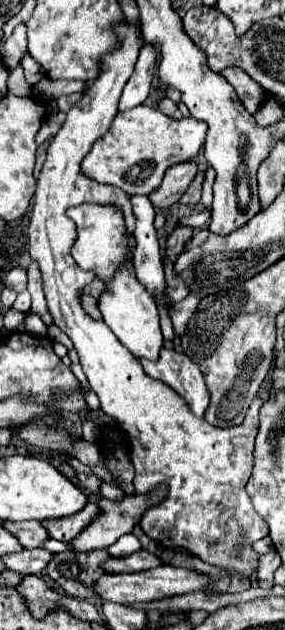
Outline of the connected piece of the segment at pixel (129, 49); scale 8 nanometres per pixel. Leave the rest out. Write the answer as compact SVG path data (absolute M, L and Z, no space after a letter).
M125 18L125 22L115 24L113 30L119 40L119 48L101 58L99 76L85 88L83 98L71 106L61 130L47 148L47 158L33 196L29 252L43 272L45 298L53 322L73 340L91 390L101 402L101 410L109 418L121 422L121 430L129 436L131 462L135 466L135 492L145 494L157 486L157 482L169 484L169 496L165 502L149 508L141 518L141 530L157 544L165 548L183 548L203 562L225 570L229 576L241 574L253 578L259 566L259 554L253 550L253 542L269 534L265 520L253 510L251 498L245 492L245 484L253 468L253 442L259 430L259 408L263 402L253 398L251 408L239 426L209 426L209 422L195 416L185 400L169 390L169 386L143 374L139 360L129 354L121 342L117 342L117 336L109 330L109 326L103 320L89 318L85 310L81 310L81 302L77 302L77 294L81 294L85 282L95 280L95 274L77 270L77 264L73 264L69 250L77 232L65 210L69 206L79 206L81 202L117 204L123 208L127 230L135 228L129 194L121 188L93 182L81 174L85 154L91 150L95 140L109 130L115 114L119 112L117 104L123 86L133 74L133 66L143 46L141 30L135 22Z

